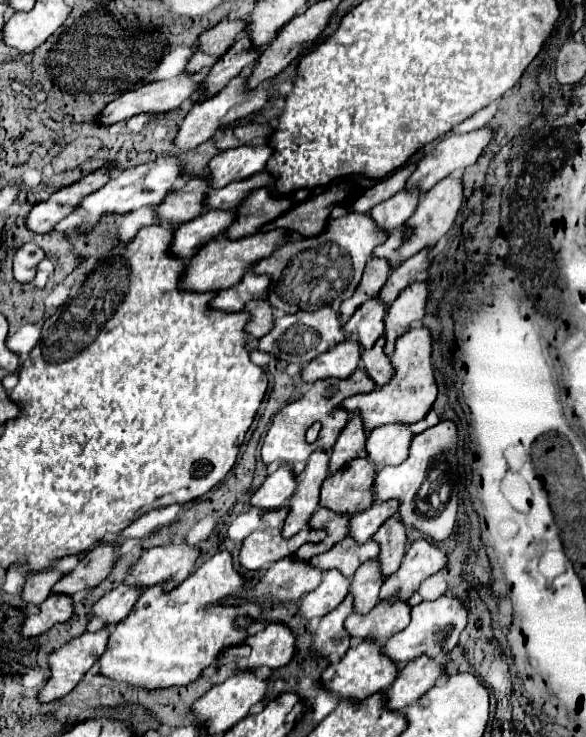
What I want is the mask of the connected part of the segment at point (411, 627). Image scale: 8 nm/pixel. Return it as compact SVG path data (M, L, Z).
M440 596L436 600L430 602L420 602L418 606L412 608L412 620L410 624L394 634L386 644L384 644L384 654L390 656L394 662L406 662L412 660L420 654L428 654L428 656L440 656L444 652L450 652L456 644L458 644L458 636L464 630L468 622L468 610L464 608L464 604L460 602L458 596Z

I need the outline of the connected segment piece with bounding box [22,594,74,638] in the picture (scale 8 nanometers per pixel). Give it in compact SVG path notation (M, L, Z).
M52 594L50 600L40 604L38 614L28 614L22 626L24 638L40 636L42 632L50 630L58 622L66 622L74 614L74 600L68 594Z

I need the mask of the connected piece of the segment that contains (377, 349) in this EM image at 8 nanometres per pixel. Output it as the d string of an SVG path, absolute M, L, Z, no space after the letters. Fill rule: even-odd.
M382 338L376 340L374 348L362 352L362 362L366 372L378 386L390 382L390 376L394 376L394 368L390 368L390 356L382 352Z

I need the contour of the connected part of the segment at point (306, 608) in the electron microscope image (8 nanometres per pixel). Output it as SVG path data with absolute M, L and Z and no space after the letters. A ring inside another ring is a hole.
M330 570L324 574L322 584L300 600L300 614L306 620L322 618L344 600L348 590L350 590L350 578L342 576L342 572Z

